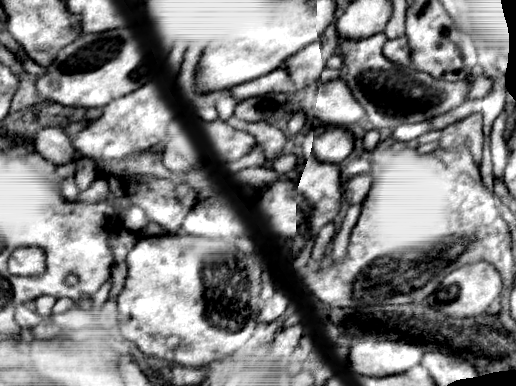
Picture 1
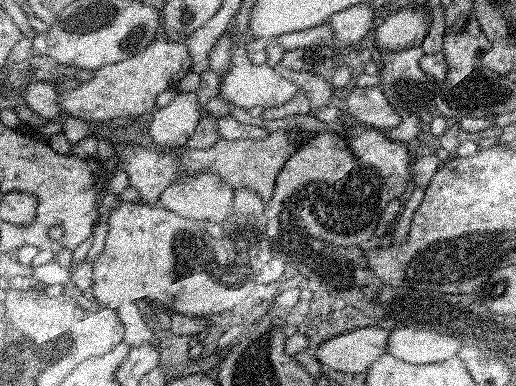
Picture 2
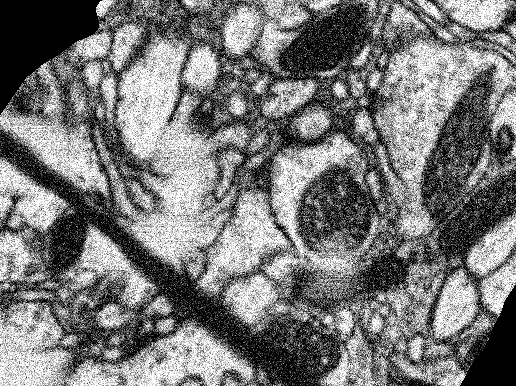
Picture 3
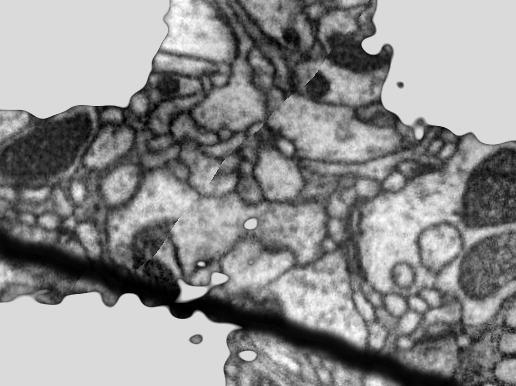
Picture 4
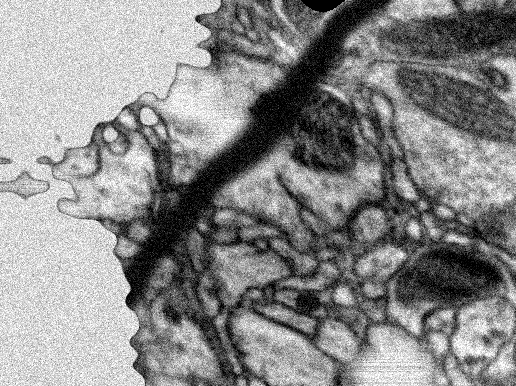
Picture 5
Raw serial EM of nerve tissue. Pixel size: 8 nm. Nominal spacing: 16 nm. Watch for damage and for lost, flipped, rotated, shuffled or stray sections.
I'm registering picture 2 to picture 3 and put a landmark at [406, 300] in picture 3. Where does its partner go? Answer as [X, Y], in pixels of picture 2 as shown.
[326, 307]

